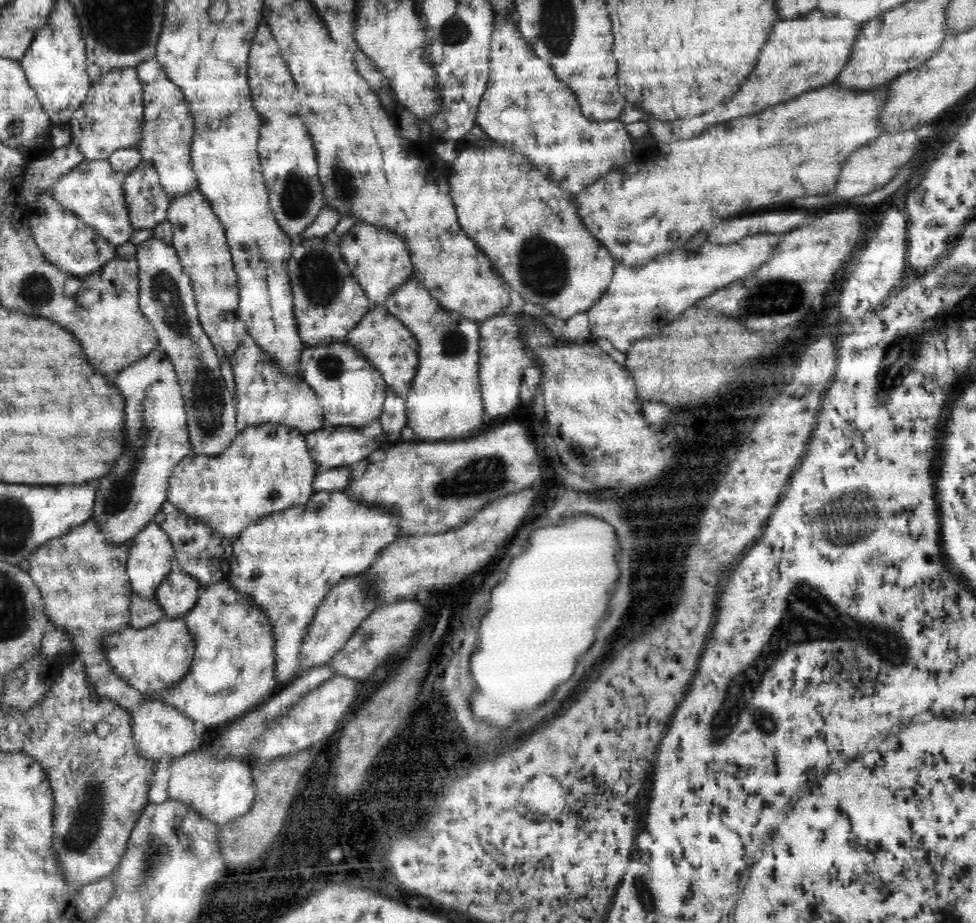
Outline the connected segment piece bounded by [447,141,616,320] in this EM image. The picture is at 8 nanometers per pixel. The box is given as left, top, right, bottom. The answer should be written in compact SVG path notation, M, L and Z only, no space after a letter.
M496 141L478 145L476 148L459 150L457 159L447 168L447 176L451 197L462 230L476 242L476 245L495 265L496 270L506 284L516 290L520 297L524 299L527 308L532 308L547 316L552 315L560 320L568 320L568 318L572 318L572 316L580 312L586 313L587 310L592 308L593 304L596 304L604 296L606 290L608 290L608 285L612 282L616 262L612 258L612 253L608 252L601 242L586 229L586 225L579 218L576 195L561 189L559 183L536 170L536 167L532 167L532 163L528 163L528 160L524 159L524 156L520 155L520 153L510 150L510 148L504 147L504 145Z

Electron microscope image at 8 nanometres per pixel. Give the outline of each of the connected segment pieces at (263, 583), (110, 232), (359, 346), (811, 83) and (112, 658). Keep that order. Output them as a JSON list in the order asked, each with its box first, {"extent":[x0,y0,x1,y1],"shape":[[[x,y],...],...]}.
[{"extent":[227,491,400,684],"shape":[[[345,491],[315,492],[306,504],[284,511],[271,512],[247,526],[233,542],[231,569],[227,577],[236,592],[247,602],[264,611],[272,627],[276,682],[286,684],[303,671],[300,668],[300,649],[317,608],[336,586],[367,571],[374,559],[398,538],[400,517],[376,505],[350,498]]]},{"extent":[50,159,136,248],"shape":[[[109,159],[82,161],[66,176],[56,180],[54,186],[50,188],[50,193],[64,209],[74,213],[82,222],[116,248],[128,243],[136,232],[130,223],[128,205],[124,199],[122,177],[111,167]]]},{"extent":[346,306,419,398],"shape":[[[371,306],[364,318],[348,333],[346,343],[350,343],[360,355],[370,361],[376,371],[380,371],[389,392],[400,398],[407,398],[419,364],[419,346],[404,323],[390,314],[385,306]]]},{"extent":[652,9,860,144],"shape":[[[814,9],[798,19],[778,22],[770,32],[758,56],[758,66],[750,74],[748,82],[726,104],[720,104],[712,112],[704,116],[696,116],[692,120],[678,120],[672,124],[662,124],[654,120],[652,134],[656,136],[655,140],[665,144],[692,138],[694,134],[700,134],[712,124],[718,124],[730,118],[738,118],[738,116],[756,114],[766,107],[784,103],[787,100],[795,99],[802,93],[834,83],[848,59],[851,58],[852,46],[858,34],[860,34],[860,28],[854,20],[836,18],[836,16],[828,18],[822,14],[820,9]]]},{"extent":[102,618,195,696],"shape":[[[184,618],[162,619],[148,628],[122,628],[102,640],[112,671],[144,696],[160,694],[178,684],[190,670],[195,642]]]}]

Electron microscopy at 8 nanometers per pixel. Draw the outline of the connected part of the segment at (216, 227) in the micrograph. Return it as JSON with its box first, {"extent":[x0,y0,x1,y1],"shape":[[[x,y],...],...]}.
{"extent":[167,189,247,362],"shape":[[[199,189],[172,198],[167,219],[174,232],[171,246],[178,253],[183,271],[193,280],[200,324],[219,353],[220,362],[226,362],[235,353],[247,330],[245,322],[239,317],[237,272],[224,225]]]}

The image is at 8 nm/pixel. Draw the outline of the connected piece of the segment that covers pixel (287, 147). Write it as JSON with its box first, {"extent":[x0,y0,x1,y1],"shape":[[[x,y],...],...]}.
{"extent":[257,114,325,237],"shape":[[[299,114],[277,117],[272,123],[263,123],[257,142],[270,207],[280,228],[290,237],[302,235],[325,205],[324,189],[319,181],[316,149],[306,126]]]}

